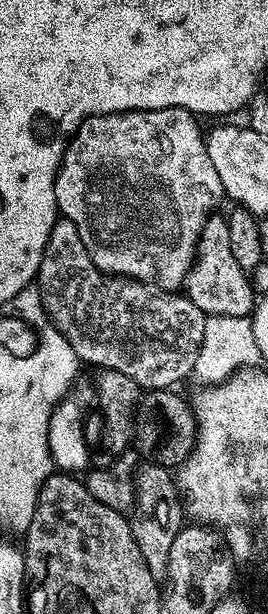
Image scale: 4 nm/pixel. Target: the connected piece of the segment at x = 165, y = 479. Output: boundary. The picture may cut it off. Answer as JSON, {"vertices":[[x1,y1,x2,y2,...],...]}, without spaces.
{"vertices":[[142,463,141,469,136,469,133,488,137,491,137,502,133,506,131,513,131,523,133,533,135,534,135,542,139,542,139,550,143,554,143,562,147,562,147,570,151,570,151,574,158,582,164,581,167,574,167,557,171,555,171,542,175,542,175,538,181,533,183,525,187,520,187,513,183,503,182,493,179,491,178,481,175,479,168,467,164,464]]}

